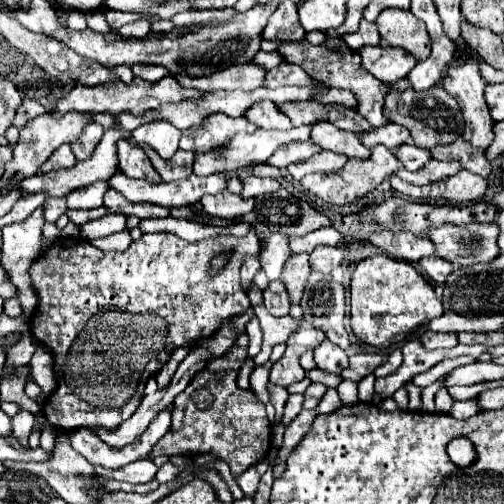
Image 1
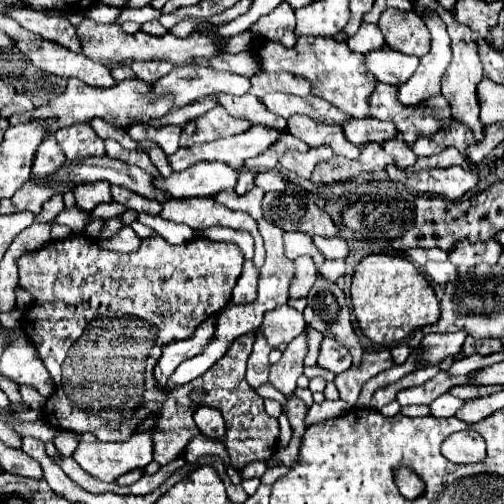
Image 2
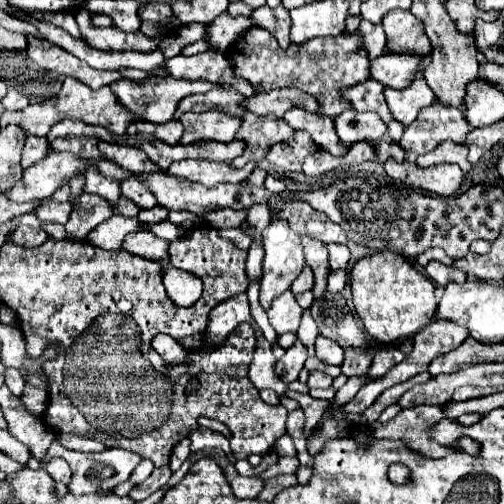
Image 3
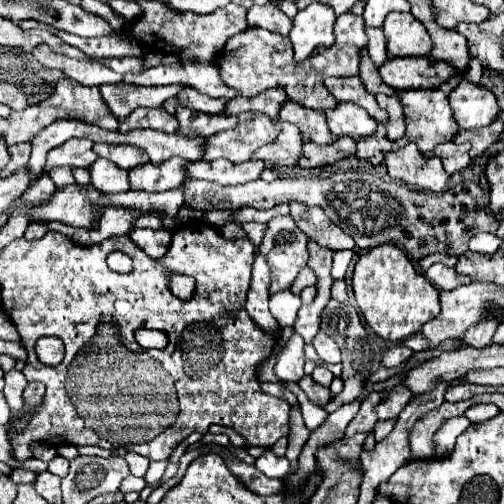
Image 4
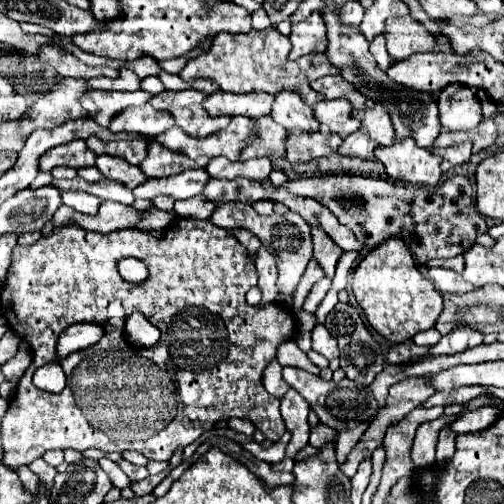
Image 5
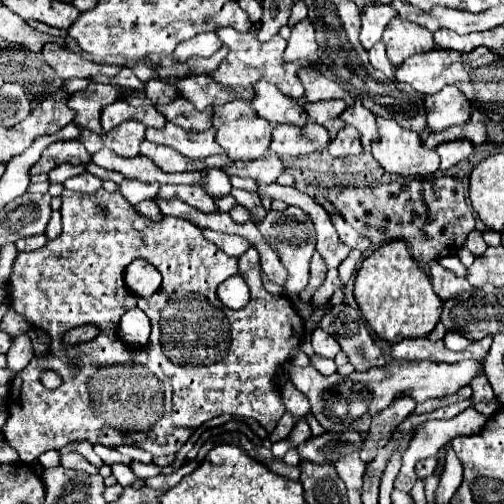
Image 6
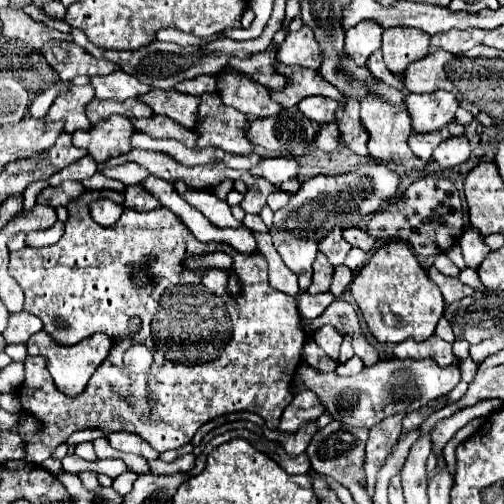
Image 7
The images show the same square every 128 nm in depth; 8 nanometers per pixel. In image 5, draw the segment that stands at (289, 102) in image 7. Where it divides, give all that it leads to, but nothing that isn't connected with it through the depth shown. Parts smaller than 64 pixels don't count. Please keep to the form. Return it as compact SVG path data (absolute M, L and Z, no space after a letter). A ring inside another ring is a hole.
M324 76L324 78L318 78L312 82L312 88L328 98L342 98L350 92L354 92L356 88L346 82L342 76Z

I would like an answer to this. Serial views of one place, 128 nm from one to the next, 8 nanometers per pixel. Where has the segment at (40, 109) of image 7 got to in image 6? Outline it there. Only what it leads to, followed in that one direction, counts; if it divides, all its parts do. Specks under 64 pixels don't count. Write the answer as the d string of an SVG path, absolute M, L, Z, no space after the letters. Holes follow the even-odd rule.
M72 78L72 80L64 82L64 84L68 86L70 94L74 94L74 92L82 92L82 90L86 90L86 88L92 84L92 78Z

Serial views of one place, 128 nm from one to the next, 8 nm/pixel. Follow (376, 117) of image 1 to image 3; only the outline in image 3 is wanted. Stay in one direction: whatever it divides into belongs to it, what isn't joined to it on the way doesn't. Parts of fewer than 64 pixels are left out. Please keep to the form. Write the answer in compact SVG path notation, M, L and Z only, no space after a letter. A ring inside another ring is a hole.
M250 28L244 36L240 36L228 54L232 58L234 70L238 78L246 78L250 84L260 90L272 88L298 88L302 92L312 94L320 102L320 110L326 116L338 116L340 112L352 108L342 96L344 88L352 88L370 78L370 60L362 48L362 40L358 32L340 34L337 37L317 37L306 42L308 58L304 58L304 44L290 46L282 50L276 44L276 38L268 34L264 28ZM308 78L308 80L306 80Z

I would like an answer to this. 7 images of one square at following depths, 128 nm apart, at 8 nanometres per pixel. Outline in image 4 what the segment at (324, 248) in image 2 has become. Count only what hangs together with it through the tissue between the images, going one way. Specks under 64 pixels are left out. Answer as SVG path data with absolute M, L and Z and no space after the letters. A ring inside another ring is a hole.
M336 250L332 252L332 258L334 258L334 264L332 264L332 278L334 280L340 280L346 276L348 272L348 266L350 266L350 260L352 260L352 250Z

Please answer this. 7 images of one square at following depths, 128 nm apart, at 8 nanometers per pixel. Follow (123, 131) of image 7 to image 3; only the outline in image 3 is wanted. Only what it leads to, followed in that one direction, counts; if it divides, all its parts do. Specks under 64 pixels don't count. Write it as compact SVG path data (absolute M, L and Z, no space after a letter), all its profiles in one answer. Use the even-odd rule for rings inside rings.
M100 142L98 148L100 148L102 156L114 160L116 164L120 164L122 168L128 168L134 174L140 174L140 172L158 172L160 170L138 148L128 148L128 146L120 146L120 144L108 144L108 142Z

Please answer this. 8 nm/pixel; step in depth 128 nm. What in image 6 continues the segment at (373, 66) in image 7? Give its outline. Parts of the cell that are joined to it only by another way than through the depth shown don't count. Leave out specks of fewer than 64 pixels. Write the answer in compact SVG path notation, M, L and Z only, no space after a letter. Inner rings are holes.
M380 40L380 42L376 42L368 52L370 52L370 62L372 62L372 66L374 66L376 70L384 72L388 80L394 80L394 72L396 72L396 68L394 68L394 66L390 64L390 60L386 58L384 42L382 42L382 40Z

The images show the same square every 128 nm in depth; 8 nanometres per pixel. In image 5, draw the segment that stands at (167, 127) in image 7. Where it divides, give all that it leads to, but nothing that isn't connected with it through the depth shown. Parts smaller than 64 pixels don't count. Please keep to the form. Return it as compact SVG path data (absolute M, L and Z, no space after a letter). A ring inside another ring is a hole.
M236 116L232 118L228 128L214 132L206 138L186 136L184 130L174 126L168 132L162 132L160 136L156 136L156 140L160 140L160 144L164 144L166 148L174 152L186 154L188 158L226 156L230 160L240 160L240 152L246 148L246 144L250 142L250 136L254 134L254 124L256 124L254 118Z

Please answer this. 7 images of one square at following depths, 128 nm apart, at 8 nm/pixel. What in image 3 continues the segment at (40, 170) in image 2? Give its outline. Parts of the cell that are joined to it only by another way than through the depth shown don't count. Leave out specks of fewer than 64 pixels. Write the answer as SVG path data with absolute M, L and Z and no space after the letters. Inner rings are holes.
M28 136L28 140L26 140L26 154L22 156L22 168L28 168L30 164L36 164L44 156L48 156L50 152L52 152L52 146L50 146L48 138Z

